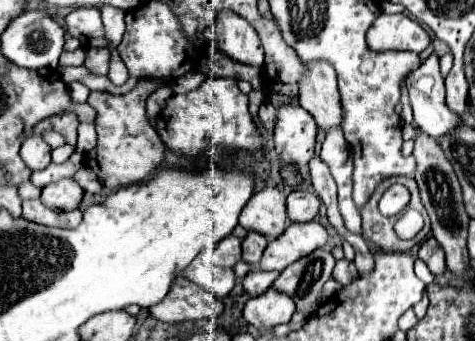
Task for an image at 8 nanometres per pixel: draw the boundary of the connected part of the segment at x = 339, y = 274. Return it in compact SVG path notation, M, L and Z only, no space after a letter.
M338 260L336 266L334 266L334 274L332 278L342 284L342 286L348 286L350 282L354 282L358 278L358 270L356 268L350 268L350 264L346 260Z

